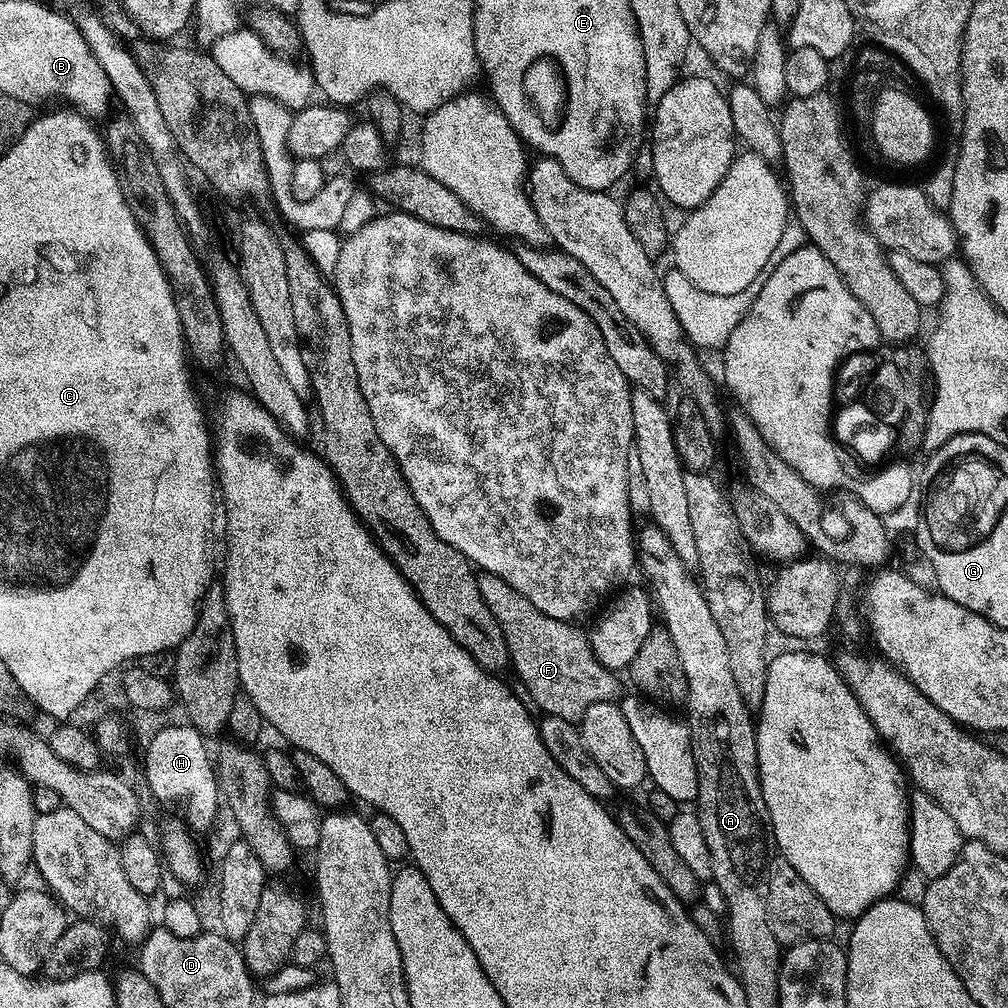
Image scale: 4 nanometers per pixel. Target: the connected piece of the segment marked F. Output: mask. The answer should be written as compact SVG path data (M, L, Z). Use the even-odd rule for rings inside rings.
M539 614L533 617L532 624L502 623L508 658L528 691L527 699L536 703L543 715L573 722L580 721L594 702L615 701L613 669L598 662L591 639L585 633L583 636L575 623Z

